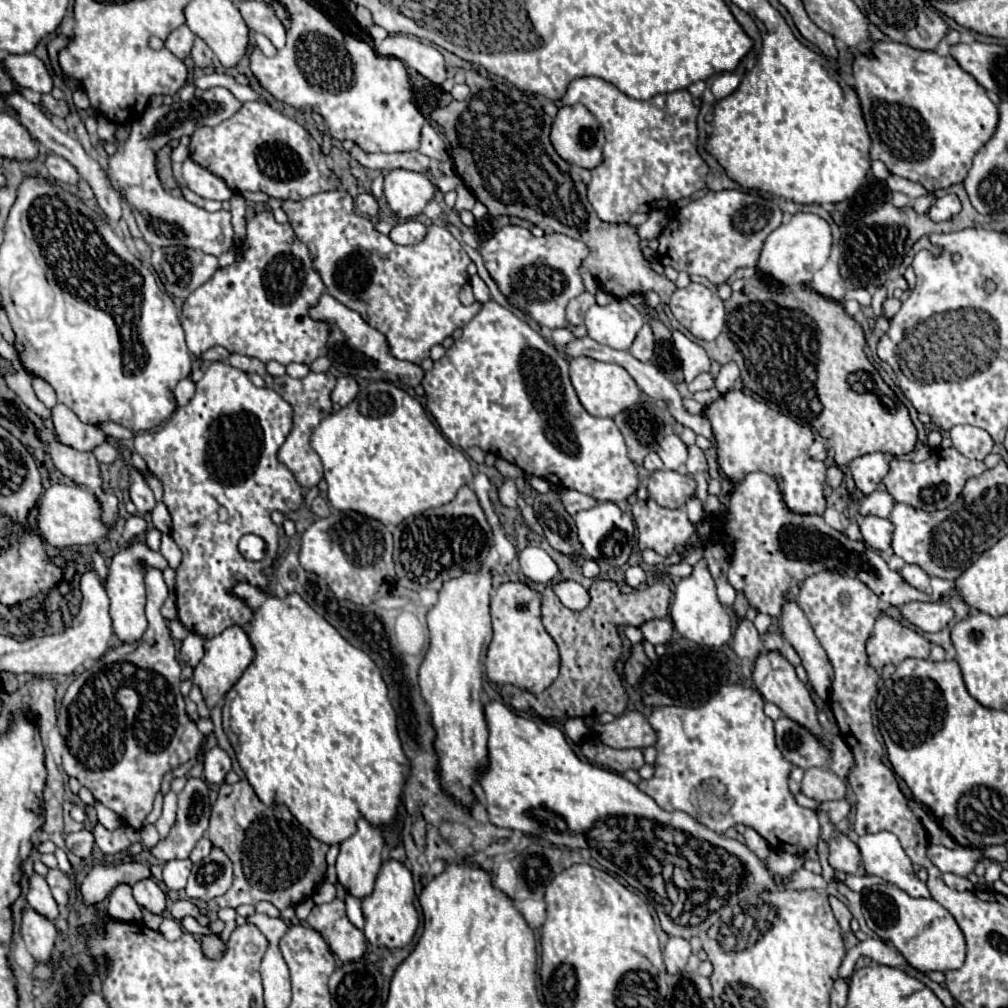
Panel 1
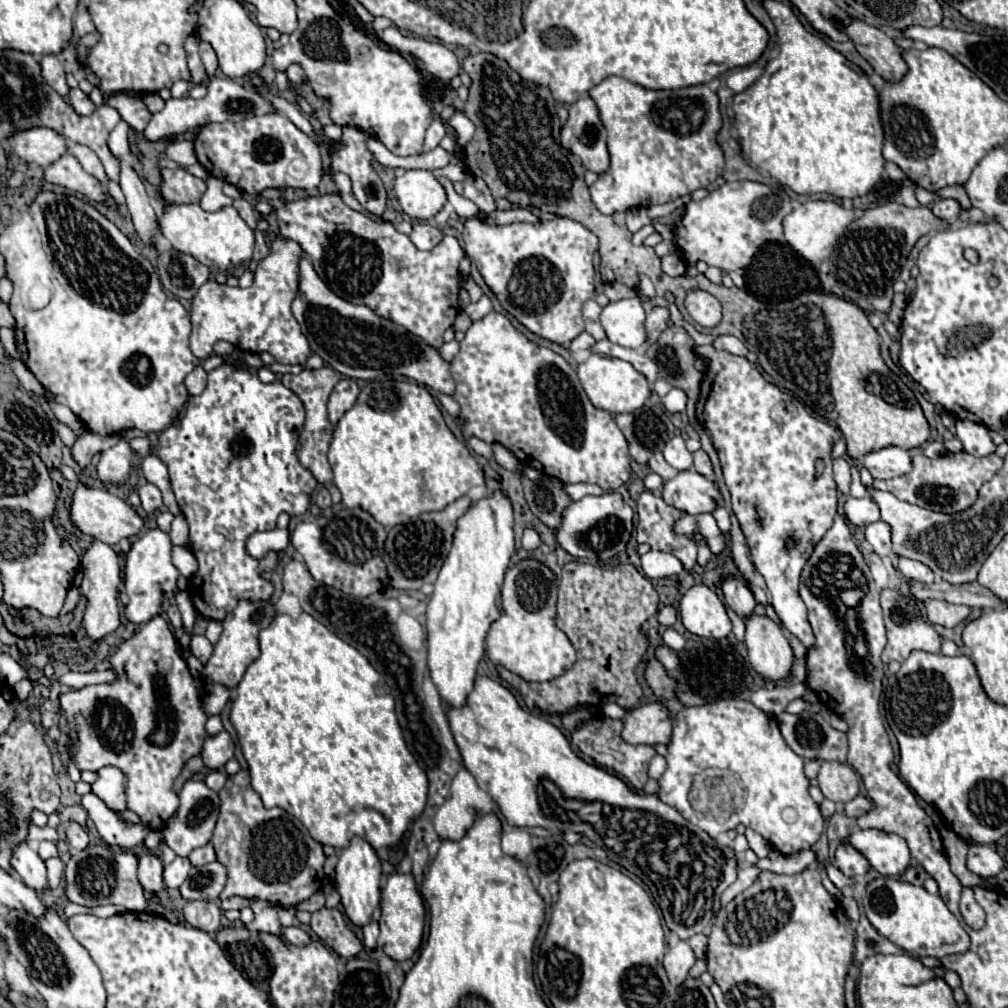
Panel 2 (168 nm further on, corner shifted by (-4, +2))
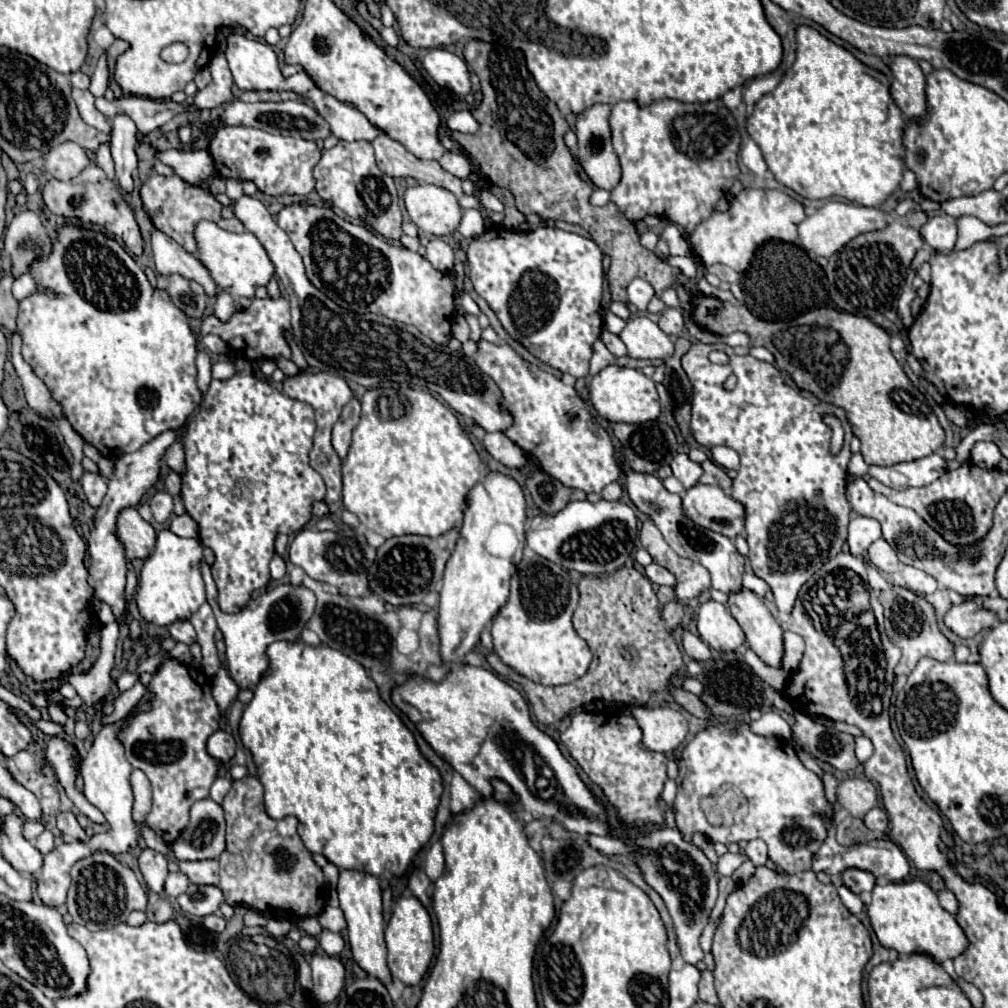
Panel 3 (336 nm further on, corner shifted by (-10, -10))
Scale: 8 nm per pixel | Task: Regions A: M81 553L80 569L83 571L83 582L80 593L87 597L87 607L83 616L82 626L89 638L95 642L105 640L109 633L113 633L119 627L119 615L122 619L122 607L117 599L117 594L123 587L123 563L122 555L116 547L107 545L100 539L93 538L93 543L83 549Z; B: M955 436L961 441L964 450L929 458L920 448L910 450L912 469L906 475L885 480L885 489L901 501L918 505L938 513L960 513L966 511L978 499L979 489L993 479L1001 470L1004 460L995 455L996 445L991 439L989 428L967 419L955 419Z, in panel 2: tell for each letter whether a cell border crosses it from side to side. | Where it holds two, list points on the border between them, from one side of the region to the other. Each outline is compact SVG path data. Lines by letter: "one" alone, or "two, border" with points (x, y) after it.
A: one
B: two, border (963, 450), (975, 456), (993, 454)

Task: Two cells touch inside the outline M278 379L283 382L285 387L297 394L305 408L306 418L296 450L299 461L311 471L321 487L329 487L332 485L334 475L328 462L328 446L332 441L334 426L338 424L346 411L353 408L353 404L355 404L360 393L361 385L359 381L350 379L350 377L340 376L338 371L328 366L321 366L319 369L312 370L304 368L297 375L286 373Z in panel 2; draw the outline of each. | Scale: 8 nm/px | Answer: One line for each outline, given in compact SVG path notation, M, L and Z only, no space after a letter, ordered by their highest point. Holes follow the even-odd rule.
M321 366L319 369L312 370L304 368L297 375L286 373L278 379L283 382L285 387L297 394L297 397L301 399L305 408L306 418L296 450L299 461L311 471L321 487L329 487L329 485L332 485L334 475L332 473L332 467L328 462L328 446L332 441L334 426L329 422L328 400L331 392L333 392L333 388L342 379L342 376L332 367Z
M342 376L339 383L333 388L333 392L328 400L328 417L333 426L338 424L346 411L353 408L360 393L361 385L359 381Z

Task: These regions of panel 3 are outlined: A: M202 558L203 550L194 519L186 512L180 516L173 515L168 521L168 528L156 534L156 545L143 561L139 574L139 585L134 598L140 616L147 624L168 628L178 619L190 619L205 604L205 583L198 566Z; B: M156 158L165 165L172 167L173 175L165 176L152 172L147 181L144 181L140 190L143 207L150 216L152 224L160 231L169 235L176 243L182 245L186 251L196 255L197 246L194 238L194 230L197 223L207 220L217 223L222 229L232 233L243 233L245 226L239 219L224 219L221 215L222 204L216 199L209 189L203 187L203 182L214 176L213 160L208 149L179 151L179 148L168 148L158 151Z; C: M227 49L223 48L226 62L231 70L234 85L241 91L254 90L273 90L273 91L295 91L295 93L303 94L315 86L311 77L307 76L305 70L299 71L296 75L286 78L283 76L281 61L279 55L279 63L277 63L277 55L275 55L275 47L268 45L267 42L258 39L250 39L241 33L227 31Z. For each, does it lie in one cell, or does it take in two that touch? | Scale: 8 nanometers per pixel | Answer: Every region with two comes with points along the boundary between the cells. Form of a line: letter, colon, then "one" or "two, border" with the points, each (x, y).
A: two, border (168, 529), (179, 536), (197, 538)
B: two, border (175, 174), (191, 184), (202, 185)
C: one

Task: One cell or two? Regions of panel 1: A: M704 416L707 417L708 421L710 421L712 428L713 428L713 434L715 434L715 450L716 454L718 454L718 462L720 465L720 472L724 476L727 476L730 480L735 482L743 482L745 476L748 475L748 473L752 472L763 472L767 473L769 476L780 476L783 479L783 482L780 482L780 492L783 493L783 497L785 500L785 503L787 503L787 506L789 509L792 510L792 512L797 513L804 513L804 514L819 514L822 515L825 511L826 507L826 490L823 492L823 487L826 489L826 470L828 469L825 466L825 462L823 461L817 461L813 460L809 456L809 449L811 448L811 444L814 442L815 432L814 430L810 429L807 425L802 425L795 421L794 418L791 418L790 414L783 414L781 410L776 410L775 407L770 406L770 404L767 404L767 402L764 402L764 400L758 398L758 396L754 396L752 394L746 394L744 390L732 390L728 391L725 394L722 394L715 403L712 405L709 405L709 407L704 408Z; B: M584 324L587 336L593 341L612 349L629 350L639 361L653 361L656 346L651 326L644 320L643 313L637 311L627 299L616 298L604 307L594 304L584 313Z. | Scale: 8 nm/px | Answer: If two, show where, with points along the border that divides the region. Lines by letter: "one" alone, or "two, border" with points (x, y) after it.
A: one
B: two, border (646, 322), (636, 333), (628, 349)

